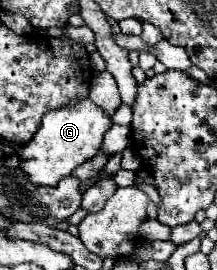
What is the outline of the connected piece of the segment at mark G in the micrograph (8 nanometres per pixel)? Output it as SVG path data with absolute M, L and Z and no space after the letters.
M81 98L75 104L49 112L43 116L43 124L39 132L35 132L33 140L29 140L17 152L21 158L19 170L27 172L27 178L33 184L55 188L61 178L69 176L79 164L91 160L99 152L103 136L111 126L113 126L111 118L89 98Z

